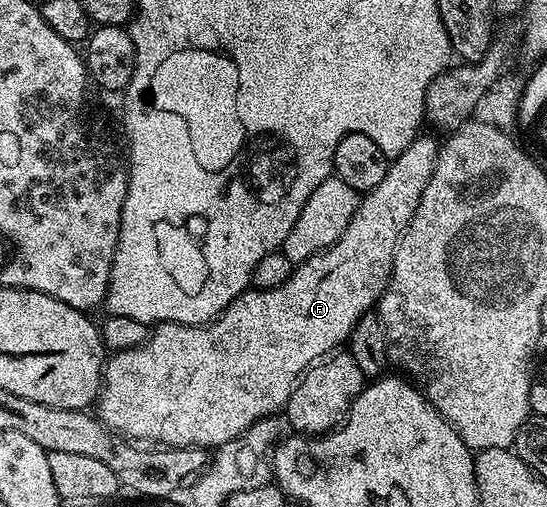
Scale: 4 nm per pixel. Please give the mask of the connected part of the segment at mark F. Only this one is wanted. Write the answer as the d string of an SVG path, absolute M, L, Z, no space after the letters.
M426 135L415 137L413 143L409 143L409 147L405 147L405 151L397 154L388 164L385 179L381 179L381 183L377 187L362 194L357 211L348 226L345 227L344 233L323 252L314 254L307 261L296 264L291 270L289 279L285 279L285 283L272 289L249 287L244 293L237 295L233 299L233 303L229 303L229 307L225 307L222 315L216 317L214 321L208 321L206 325L182 325L172 321L158 322L148 332L145 343L141 343L139 348L112 352L106 358L103 366L103 384L99 386L97 398L99 420L112 433L117 433L120 437L128 438L135 443L158 443L163 447L194 447L211 451L237 439L242 433L249 431L249 427L253 427L253 423L263 420L264 417L274 417L280 411L286 410L287 400L293 395L300 377L320 359L328 356L336 347L342 346L339 344L342 341L344 344L350 338L357 319L361 319L361 315L372 312L378 306L380 297L387 290L387 281L391 278L391 268L399 241L403 238L407 225L413 219L413 215L421 203L421 195L435 170L435 164L439 158L439 146L438 140L434 141L433 138L426 137Z

